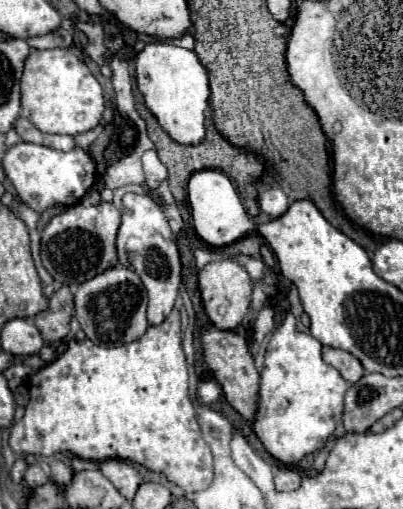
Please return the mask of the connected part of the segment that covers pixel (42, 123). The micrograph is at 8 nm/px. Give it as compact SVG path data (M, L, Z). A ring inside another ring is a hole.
M34 50L22 74L22 116L46 134L82 134L96 128L106 108L100 82L70 50Z

